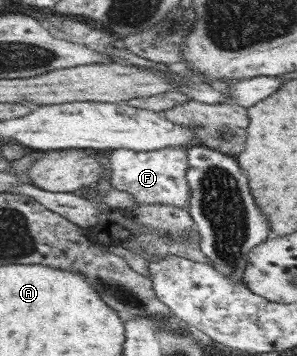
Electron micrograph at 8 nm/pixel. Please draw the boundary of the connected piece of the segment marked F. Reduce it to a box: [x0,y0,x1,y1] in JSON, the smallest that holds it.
[110,148,192,210]

